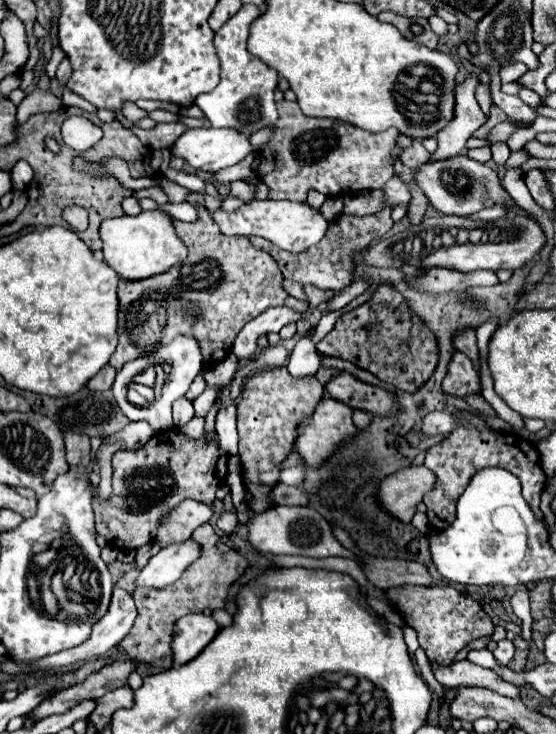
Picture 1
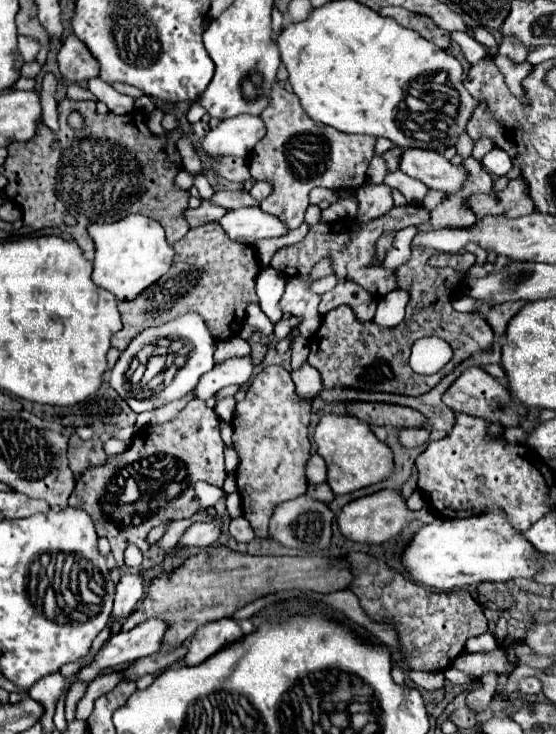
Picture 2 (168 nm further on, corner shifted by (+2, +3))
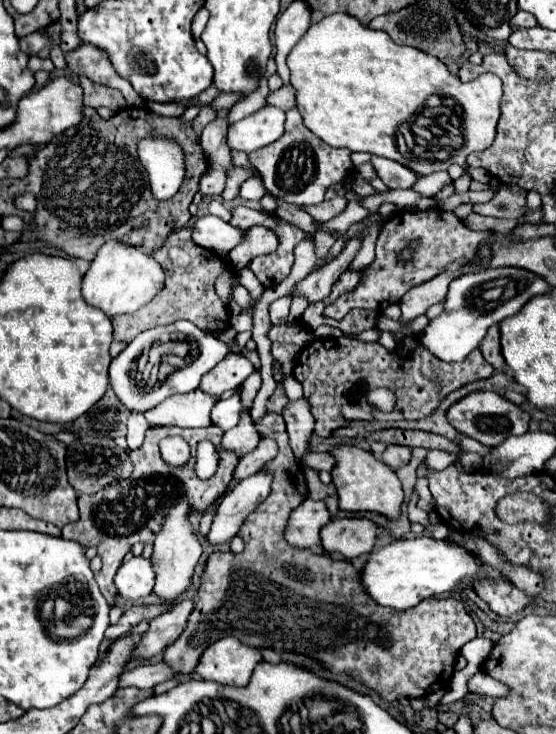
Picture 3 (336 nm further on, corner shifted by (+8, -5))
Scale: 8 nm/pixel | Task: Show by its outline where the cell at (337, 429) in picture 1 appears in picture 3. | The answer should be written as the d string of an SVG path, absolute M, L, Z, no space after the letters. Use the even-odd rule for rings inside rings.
M346 444L334 446L330 454L336 460L330 474L332 474L332 484L336 486L338 504L342 510L348 510L348 512L372 510L372 512L386 514L388 518L398 518L400 506L404 502L404 492L392 468L382 464L372 452L362 450L358 446L346 446Z

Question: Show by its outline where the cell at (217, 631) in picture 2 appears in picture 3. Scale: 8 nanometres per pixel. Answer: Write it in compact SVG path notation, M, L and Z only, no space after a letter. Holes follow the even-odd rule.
M220 638L202 652L194 674L220 684L244 686L260 660L262 656L256 648L246 646L236 638Z

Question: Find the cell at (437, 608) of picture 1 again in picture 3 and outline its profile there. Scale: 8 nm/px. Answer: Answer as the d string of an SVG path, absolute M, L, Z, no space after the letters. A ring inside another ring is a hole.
M266 412L266 414L262 416L260 422L254 422L254 426L256 426L256 430L258 430L258 434L260 434L262 438L272 438L272 440L276 440L276 444L278 444L278 454L276 454L276 458L272 458L270 462L266 462L266 464L262 466L262 470L268 472L268 474L272 476L272 490L270 490L268 498L266 498L262 504L258 504L258 508L256 508L252 514L248 514L248 518L246 518L244 524L240 526L240 532L238 532L238 534L244 538L244 544L246 544L244 552L240 552L240 554L220 554L220 552L214 552L214 554L208 558L206 570L204 570L204 574L202 574L202 584L200 584L200 590L198 590L198 602L196 602L196 606L194 606L194 610L192 610L192 614L190 614L190 618L188 618L188 622L186 622L186 628L184 628L184 632L180 634L180 638L178 638L174 644L170 644L170 646L166 648L162 662L168 664L176 674L180 672L180 676L188 676L188 674L192 672L192 668L196 666L196 658L200 658L200 652L204 652L204 648L208 648L208 644L212 644L212 642L216 642L216 640L220 640L220 638L226 638L226 636L234 636L234 638L238 638L238 640L242 640L244 644L254 646L254 648L294 650L294 652L312 656L312 658L324 662L326 668L330 668L330 670L334 670L334 672L348 672L348 674L356 676L356 678L358 678L360 682L364 682L368 688L380 692L380 696L382 696L388 704L394 702L394 700L398 700L398 696L418 698L418 696L428 696L428 694L432 694L432 692L436 692L436 690L440 690L440 688L446 688L446 686L450 684L450 678L452 678L454 664L456 664L456 658L458 658L458 654L460 654L460 648L462 648L468 640L476 638L476 624L474 624L472 616L464 610L462 602L458 602L458 600L454 600L454 598L428 598L428 600L422 600L418 606L408 608L408 610L394 610L394 608L388 608L388 606L380 606L378 602L372 600L372 596L368 596L368 592L366 592L366 588L364 588L364 584L362 584L362 580L360 580L360 570L354 568L352 562L348 562L348 560L332 560L332 558L326 556L326 554L314 554L312 550L298 550L298 548L292 548L292 546L284 540L282 534L284 534L286 520L288 520L290 512L308 496L306 480L304 480L304 470L302 470L300 462L296 460L296 456L294 456L294 452L292 452L292 448L290 448L290 444L288 444L288 434L286 434L284 418L282 418L280 414L276 414L276 412Z

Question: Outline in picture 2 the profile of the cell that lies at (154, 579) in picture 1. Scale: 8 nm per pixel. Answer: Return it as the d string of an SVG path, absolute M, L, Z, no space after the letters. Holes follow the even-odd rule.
M216 516L216 520L212 524L194 524L186 530L180 544L186 550L198 548L198 546L212 546L220 538L222 528L224 528L224 520L220 516Z

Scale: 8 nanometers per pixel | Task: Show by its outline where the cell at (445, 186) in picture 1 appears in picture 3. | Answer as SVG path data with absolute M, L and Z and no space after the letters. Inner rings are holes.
M372 156L370 160L376 168L376 174L384 180L388 188L412 188L412 184L418 180L418 174L410 168L404 168L402 164L396 164L394 160Z

